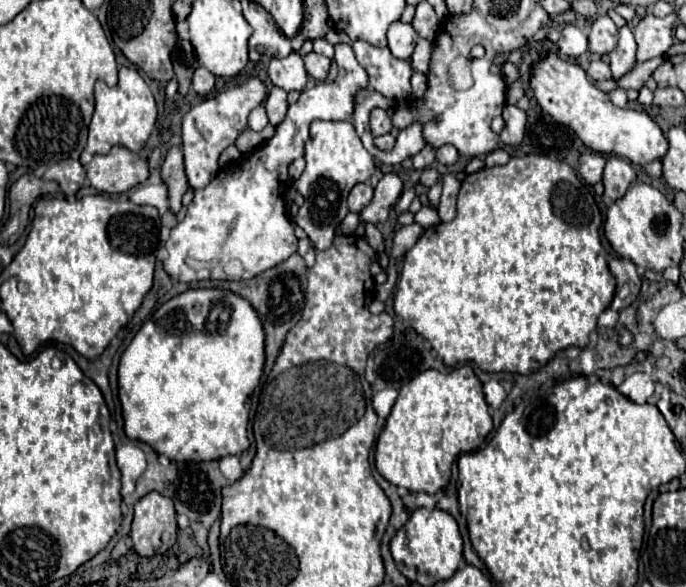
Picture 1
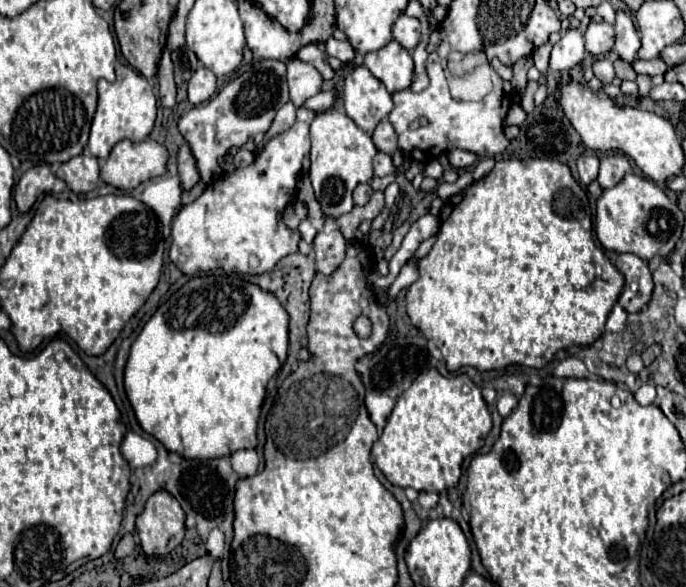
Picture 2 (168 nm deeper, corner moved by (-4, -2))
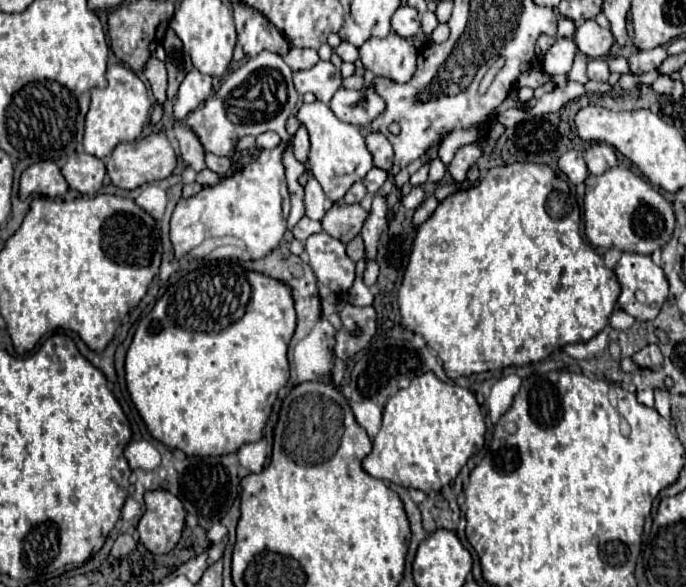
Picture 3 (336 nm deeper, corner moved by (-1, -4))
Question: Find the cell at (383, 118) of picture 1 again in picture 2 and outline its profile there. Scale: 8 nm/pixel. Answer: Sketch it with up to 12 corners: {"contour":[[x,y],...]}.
{"contour":[[389,119],[373,131],[373,143],[379,151],[397,149],[397,133]]}

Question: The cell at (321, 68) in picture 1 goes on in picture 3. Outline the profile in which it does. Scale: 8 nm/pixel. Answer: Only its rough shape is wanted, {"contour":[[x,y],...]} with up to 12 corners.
{"contour":[[290,49],[282,59],[292,71],[314,67],[316,49]]}

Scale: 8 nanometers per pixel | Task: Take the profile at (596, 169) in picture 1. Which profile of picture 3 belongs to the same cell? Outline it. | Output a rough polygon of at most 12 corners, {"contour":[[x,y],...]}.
{"contour":[[566,151],[560,171],[574,183],[584,183],[588,167],[582,151]]}

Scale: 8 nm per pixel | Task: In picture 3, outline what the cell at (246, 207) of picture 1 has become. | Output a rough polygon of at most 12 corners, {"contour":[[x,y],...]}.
{"contour":[[284,143],[190,199],[176,259],[260,259],[286,233]]}

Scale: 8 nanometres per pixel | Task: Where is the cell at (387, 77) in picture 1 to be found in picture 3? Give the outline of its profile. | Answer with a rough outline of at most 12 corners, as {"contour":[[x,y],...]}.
{"contour":[[396,33],[370,37],[360,59],[374,75],[414,75],[416,47]]}

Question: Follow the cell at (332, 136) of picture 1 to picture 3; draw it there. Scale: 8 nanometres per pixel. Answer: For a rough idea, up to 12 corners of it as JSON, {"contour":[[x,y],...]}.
{"contour":[[322,101],[304,103],[308,161],[326,197],[342,203],[374,167],[360,127]]}

